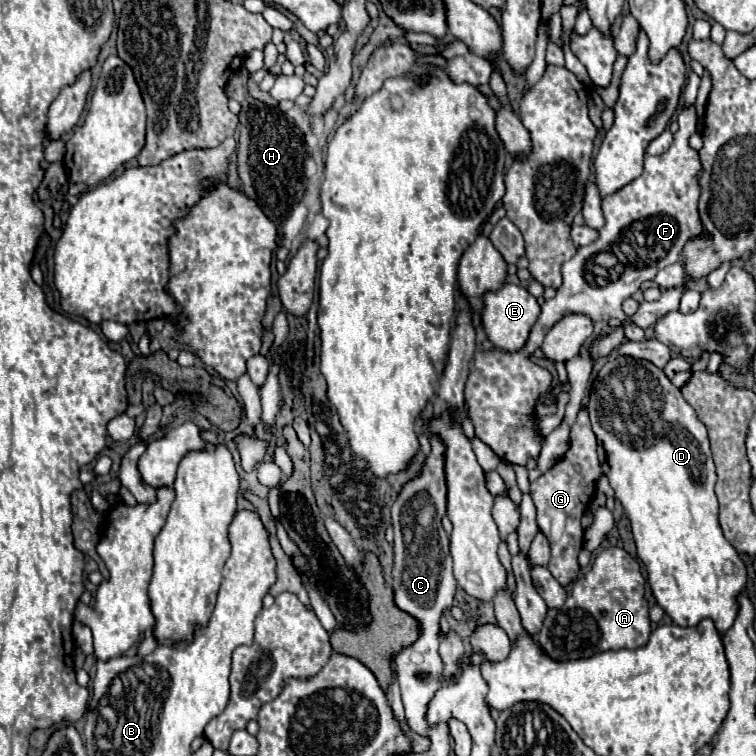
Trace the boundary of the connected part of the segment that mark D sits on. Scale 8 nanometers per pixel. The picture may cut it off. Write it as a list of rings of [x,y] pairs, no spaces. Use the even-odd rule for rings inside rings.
[[[628,356],[608,360],[598,372],[592,384],[588,412],[592,430],[606,454],[604,474],[630,518],[636,552],[646,566],[658,606],[676,626],[696,626],[700,620],[710,618],[718,632],[724,634],[736,620],[736,598],[746,594],[746,566],[718,524],[718,500],[714,494],[716,470],[704,424],[696,420],[694,408],[682,398],[664,370]]]

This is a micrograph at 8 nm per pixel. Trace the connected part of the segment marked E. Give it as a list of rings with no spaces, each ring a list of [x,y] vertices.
[[[504,284],[496,292],[486,292],[482,300],[484,300],[484,308],[480,316],[482,316],[482,326],[488,340],[500,350],[508,350],[508,352],[520,350],[528,340],[528,332],[536,322],[536,316],[540,314],[540,306],[536,298],[530,296],[528,290],[518,284]]]

